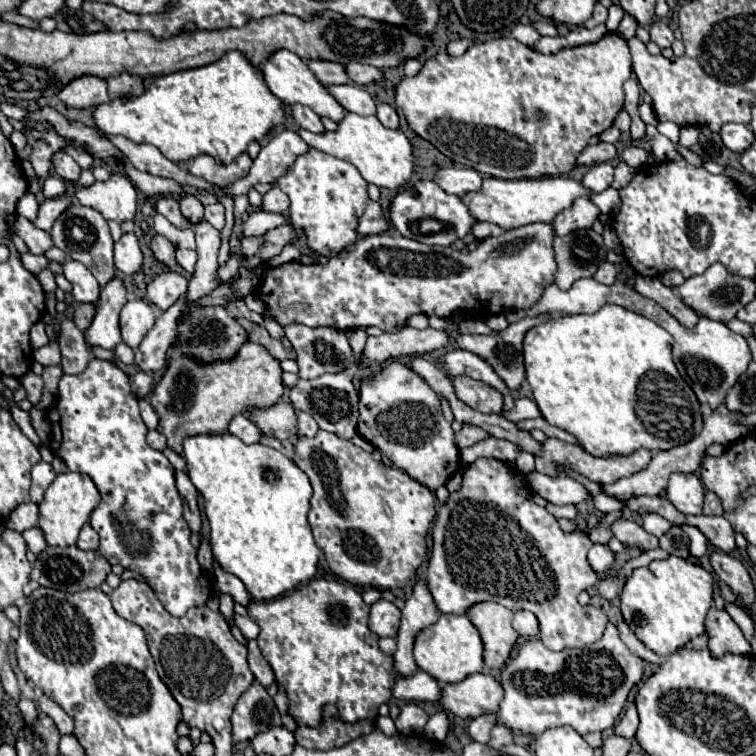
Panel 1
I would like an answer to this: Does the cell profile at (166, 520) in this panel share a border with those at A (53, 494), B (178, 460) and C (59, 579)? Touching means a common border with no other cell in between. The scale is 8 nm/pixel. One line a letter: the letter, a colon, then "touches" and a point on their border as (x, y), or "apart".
A: touches (95, 487)
B: touches (168, 460)
C: touches (103, 557)

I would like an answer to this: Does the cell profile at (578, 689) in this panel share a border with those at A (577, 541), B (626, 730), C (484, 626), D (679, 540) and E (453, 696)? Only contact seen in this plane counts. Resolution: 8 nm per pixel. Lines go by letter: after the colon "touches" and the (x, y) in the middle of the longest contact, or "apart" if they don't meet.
A: touches (574, 647)
B: touches (620, 715)
C: touches (506, 662)
D: apart
E: touches (502, 697)

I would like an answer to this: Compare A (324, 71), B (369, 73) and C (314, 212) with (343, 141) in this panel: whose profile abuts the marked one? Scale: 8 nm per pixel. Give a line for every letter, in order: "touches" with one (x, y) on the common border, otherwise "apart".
A: apart
B: apart
C: touches (342, 159)

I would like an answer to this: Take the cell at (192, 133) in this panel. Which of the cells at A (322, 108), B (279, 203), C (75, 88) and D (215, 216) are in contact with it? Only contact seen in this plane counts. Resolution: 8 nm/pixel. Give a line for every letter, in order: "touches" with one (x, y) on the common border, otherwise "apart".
A: touches (269, 87)
B: apart
C: touches (101, 103)
D: apart

